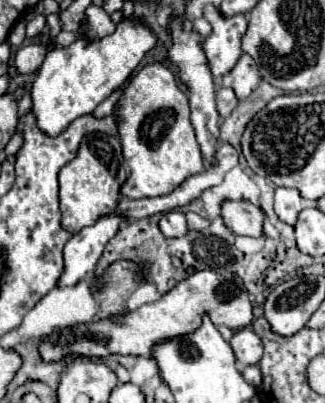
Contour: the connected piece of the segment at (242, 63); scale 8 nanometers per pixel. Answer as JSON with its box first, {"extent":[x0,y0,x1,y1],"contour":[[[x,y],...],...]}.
{"extent":[223,53,261,99],"contour":[[[243,53],[237,65],[223,77],[223,87],[231,87],[239,99],[249,97],[261,81],[259,67],[253,63],[253,57]]]}

